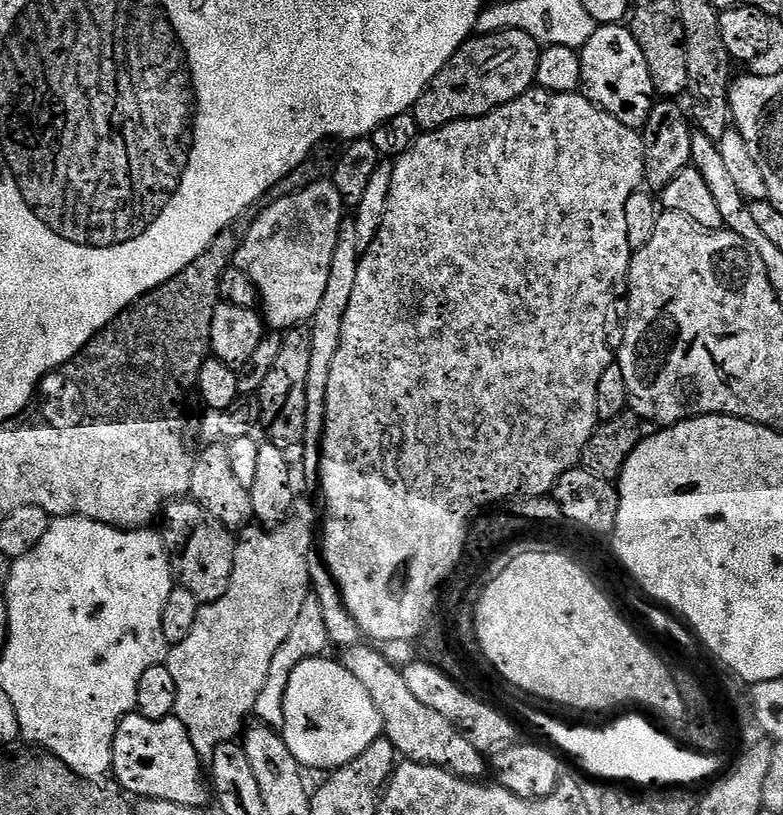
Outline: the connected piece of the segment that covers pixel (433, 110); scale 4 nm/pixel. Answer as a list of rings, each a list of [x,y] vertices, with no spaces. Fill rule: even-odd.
[[[511,28],[489,36],[473,35],[449,58],[446,66],[442,66],[442,70],[438,70],[436,77],[428,83],[424,93],[412,105],[410,111],[412,117],[418,122],[421,133],[433,132],[459,120],[473,120],[475,116],[485,116],[495,108],[517,100],[523,92],[529,91],[536,84],[536,71],[541,51],[542,45],[522,30]]]

